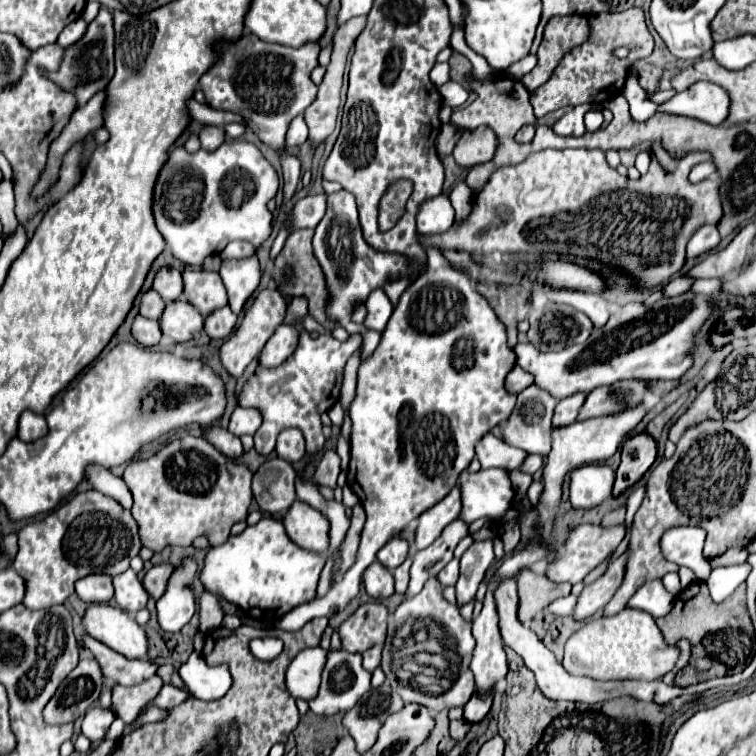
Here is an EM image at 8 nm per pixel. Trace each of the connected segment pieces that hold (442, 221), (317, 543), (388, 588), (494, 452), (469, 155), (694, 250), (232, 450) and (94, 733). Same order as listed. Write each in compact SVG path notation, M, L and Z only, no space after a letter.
M437 196L425 202L417 214L417 230L421 236L445 234L453 226L453 206L447 196Z
M295 500L283 518L287 536L301 548L325 554L329 548L329 520L305 502Z
M375 562L367 572L365 572L365 588L367 594L375 600L385 600L389 596L395 594L395 580L391 570L387 570L385 566L381 566L379 562Z
M487 432L475 446L475 454L481 462L481 468L503 468L503 470L515 470L517 466L521 466L525 462L525 458L529 456L525 450L507 446L505 442L501 442L501 438L493 436L491 432Z
M479 126L475 130L465 130L453 150L459 166L471 168L481 162L489 162L499 146L497 134L489 126Z
M703 226L701 230L697 230L697 234L693 234L693 238L687 244L687 258L697 258L705 252L711 252L719 246L721 236L717 226Z
M211 428L209 432L207 432L207 440L219 450L219 452L223 452L227 458L231 458L231 460L239 460L243 454L245 454L245 450L243 450L243 446L241 446L241 440L237 438L237 436L233 436L233 434L229 434L227 430L223 430L223 428Z
M95 706L85 714L83 724L81 724L81 732L95 744L105 738L113 720L115 720L115 714L111 710L103 710L103 708Z

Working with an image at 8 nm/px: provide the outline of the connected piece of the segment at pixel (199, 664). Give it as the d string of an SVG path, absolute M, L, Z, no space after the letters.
M193 652L189 660L179 668L179 676L185 682L189 694L197 700L217 700L229 690L229 668L209 666L199 652Z

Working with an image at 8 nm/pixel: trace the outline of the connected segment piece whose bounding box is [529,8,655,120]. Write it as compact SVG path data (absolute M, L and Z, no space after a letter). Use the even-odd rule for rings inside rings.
M629 8L619 14L601 12L601 14L589 16L589 26L591 26L589 40L583 42L581 46L573 48L573 52L565 54L563 62L559 62L559 66L555 68L553 76L531 94L529 102L533 106L537 120L543 118L545 114L555 112L565 106L577 106L577 104L585 104L585 102L603 104L603 102L611 100L613 96L621 94L633 62L651 56L651 52L655 48L653 36L645 24L643 8ZM617 46L633 48L629 54L629 60L619 60L613 54L613 50Z

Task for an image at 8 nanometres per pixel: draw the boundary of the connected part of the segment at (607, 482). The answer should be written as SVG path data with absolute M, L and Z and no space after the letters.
M581 466L571 474L571 504L575 510L591 510L611 496L615 472L609 466Z

